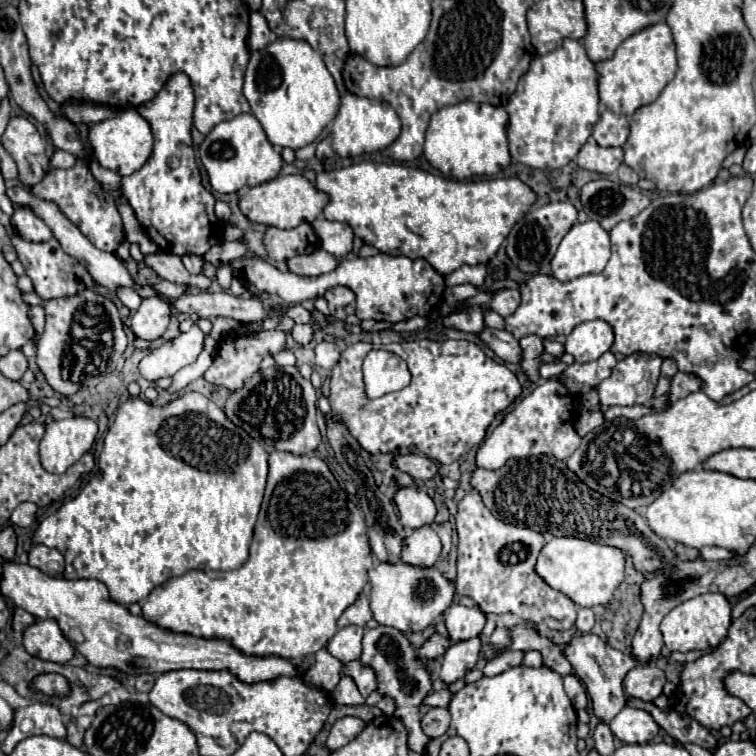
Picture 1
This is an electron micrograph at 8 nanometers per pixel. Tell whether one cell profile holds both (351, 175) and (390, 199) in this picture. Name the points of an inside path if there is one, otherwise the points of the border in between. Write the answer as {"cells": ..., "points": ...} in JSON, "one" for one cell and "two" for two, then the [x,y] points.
{"cells":"one","points":[[375,183]]}

